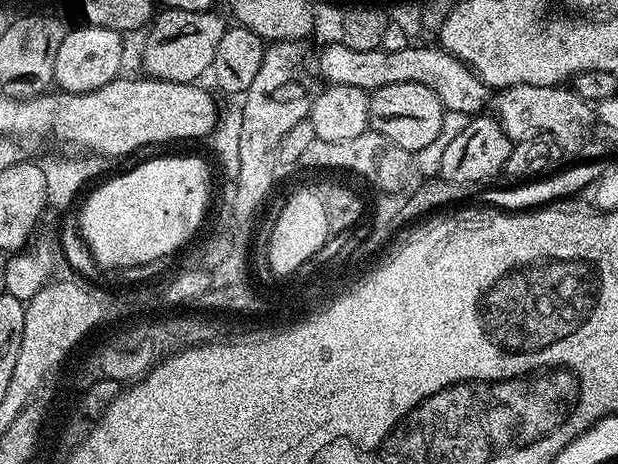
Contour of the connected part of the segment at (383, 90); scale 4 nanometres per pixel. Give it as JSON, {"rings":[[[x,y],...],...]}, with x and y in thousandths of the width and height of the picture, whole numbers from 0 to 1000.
{"rings":[[[670,177],[618,185],[597,205],[595,218],[599,276],[663,330],[672,332],[686,315],[694,315],[715,280],[717,254],[722,248],[720,228],[709,203],[702,203],[702,194],[689,194],[689,185],[676,185]]]}

